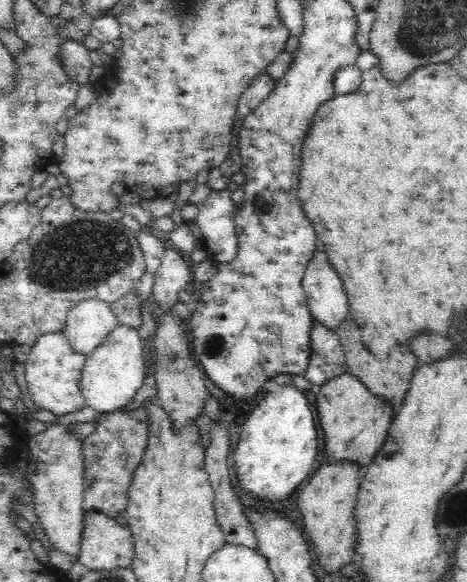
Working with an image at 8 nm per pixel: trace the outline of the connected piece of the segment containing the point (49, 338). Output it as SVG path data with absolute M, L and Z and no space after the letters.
M49 332L38 336L24 362L27 390L36 406L50 410L57 416L84 408L85 397L81 393L80 382L85 360L86 355L74 352L63 332Z

